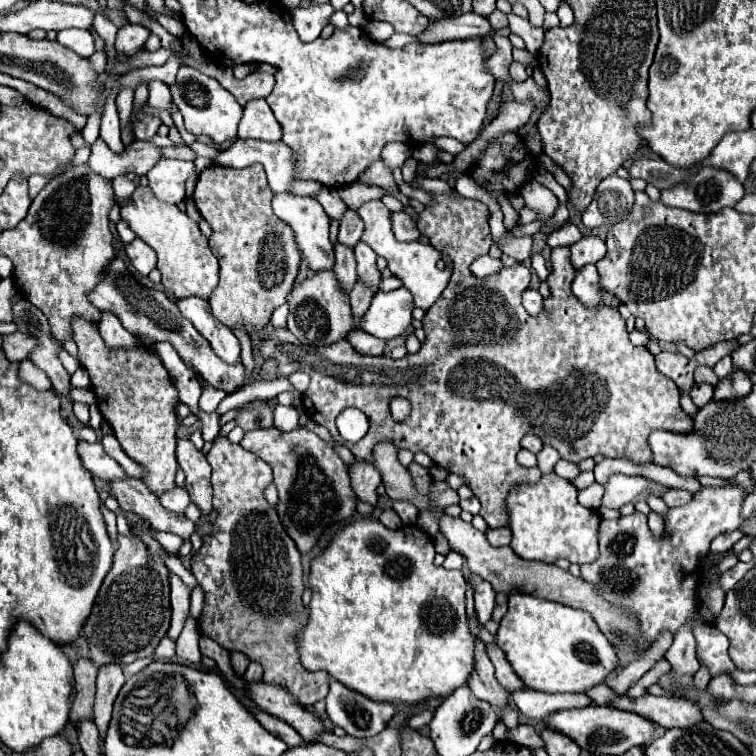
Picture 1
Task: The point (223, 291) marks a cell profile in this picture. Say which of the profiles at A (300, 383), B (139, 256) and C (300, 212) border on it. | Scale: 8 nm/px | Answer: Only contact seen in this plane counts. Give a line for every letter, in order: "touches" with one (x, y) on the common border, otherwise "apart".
A: apart
B: apart
C: touches (285, 223)

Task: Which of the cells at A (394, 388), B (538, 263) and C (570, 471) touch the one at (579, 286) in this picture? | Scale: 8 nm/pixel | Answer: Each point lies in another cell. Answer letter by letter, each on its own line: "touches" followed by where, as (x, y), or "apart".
A: touches (579, 299)
B: apart
C: apart

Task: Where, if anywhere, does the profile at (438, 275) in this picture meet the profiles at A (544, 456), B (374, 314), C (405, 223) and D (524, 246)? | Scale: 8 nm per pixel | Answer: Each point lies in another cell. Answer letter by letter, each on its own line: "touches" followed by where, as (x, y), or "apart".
A: apart
B: touches (411, 294)
C: touches (394, 233)
D: apart

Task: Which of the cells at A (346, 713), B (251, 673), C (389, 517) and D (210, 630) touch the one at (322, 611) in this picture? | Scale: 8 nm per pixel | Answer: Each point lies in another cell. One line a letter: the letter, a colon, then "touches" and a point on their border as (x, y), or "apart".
A: touches (361, 694)
B: apart
C: touches (387, 526)
D: touches (299, 652)

